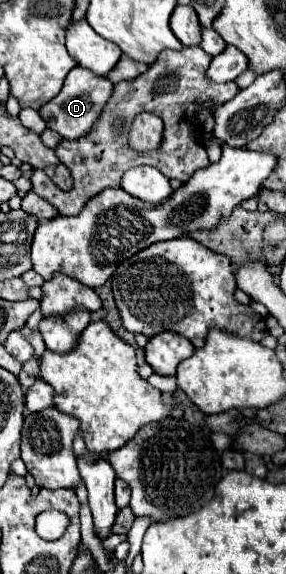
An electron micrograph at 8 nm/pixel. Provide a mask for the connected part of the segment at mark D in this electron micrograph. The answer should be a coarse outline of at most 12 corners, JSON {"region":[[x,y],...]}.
{"region":[[76,66],[38,110],[62,138],[84,136],[114,84]]}

